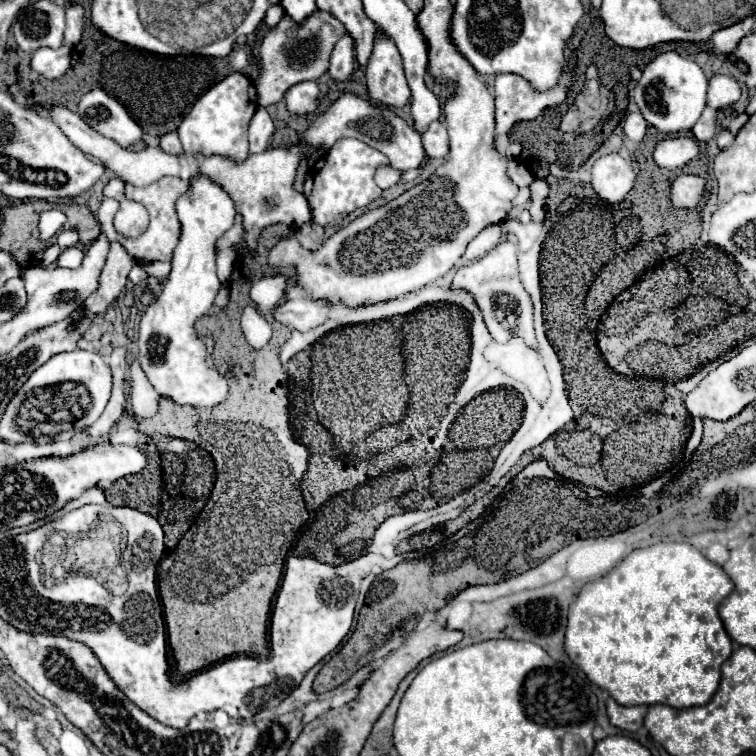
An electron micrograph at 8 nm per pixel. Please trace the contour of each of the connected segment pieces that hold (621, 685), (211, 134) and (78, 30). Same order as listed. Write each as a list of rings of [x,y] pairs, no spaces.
[[[660,542],[642,550],[634,550],[630,556],[626,556],[626,560],[622,560],[612,572],[608,572],[604,578],[588,582],[580,594],[576,596],[576,600],[570,604],[570,612],[568,612],[568,628],[566,628],[566,654],[570,656],[570,660],[602,690],[608,690],[610,696],[624,706],[652,706],[652,704],[668,704],[672,708],[690,708],[690,706],[704,706],[710,702],[710,698],[714,696],[714,692],[718,690],[720,684],[720,666],[722,662],[732,654],[732,640],[726,634],[722,620],[718,616],[718,606],[722,600],[726,600],[730,596],[730,592],[734,590],[734,582],[730,580],[730,576],[714,562],[710,562],[706,556],[700,554],[698,548],[694,548],[692,544],[686,542]]]
[[[230,74],[214,88],[210,88],[190,110],[190,114],[178,126],[178,136],[182,140],[184,152],[204,152],[204,154],[224,154],[232,160],[244,160],[248,156],[248,122],[258,108],[256,88],[244,74]]]
[[[72,4],[66,8],[66,32],[64,32],[64,44],[76,46],[80,42],[84,30],[84,8],[80,4]]]

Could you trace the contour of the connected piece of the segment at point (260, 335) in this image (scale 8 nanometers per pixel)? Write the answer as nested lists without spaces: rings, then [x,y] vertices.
[[[252,306],[241,315],[241,329],[252,348],[262,348],[268,342],[268,320]]]

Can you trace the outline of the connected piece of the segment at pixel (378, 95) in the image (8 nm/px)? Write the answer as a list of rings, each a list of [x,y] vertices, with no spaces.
[[[376,30],[372,58],[366,66],[368,96],[376,104],[400,108],[410,100],[410,88],[404,78],[402,58],[394,40],[384,32]]]

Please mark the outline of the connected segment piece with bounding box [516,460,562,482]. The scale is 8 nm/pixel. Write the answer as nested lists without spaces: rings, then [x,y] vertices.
[[[534,460],[532,464],[528,464],[518,476],[516,476],[516,482],[522,482],[522,480],[532,480],[532,478],[562,478],[558,476],[546,460]]]

